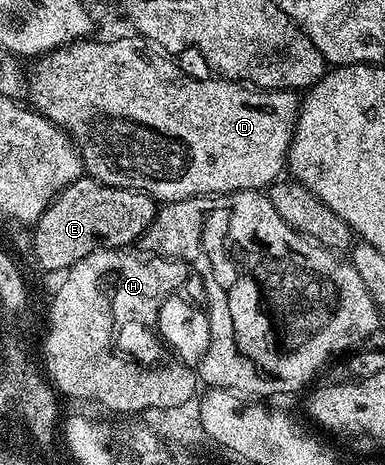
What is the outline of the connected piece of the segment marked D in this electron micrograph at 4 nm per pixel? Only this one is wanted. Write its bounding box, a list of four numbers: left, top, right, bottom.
[25,33,300,204]

